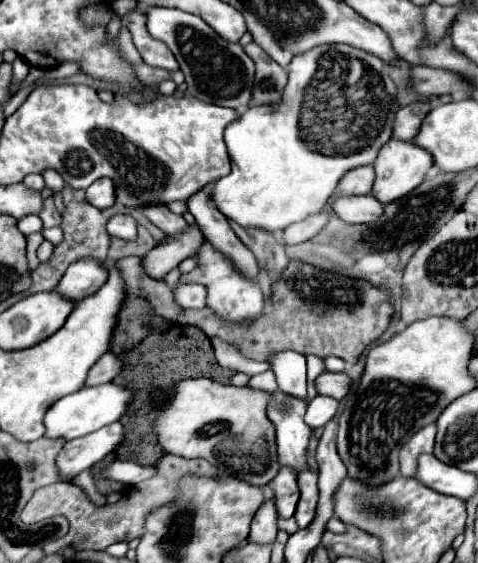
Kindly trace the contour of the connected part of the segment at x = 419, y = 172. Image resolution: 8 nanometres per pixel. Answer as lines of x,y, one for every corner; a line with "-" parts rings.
389,140
379,150
379,156
375,160
377,178
375,178
375,184
373,184
373,196
377,196
383,204
389,204
389,202
397,200
397,198
409,194
411,190
415,190
423,182
425,174
431,170
433,164
435,164
433,156
425,148
421,148
421,146
413,144
413,142

